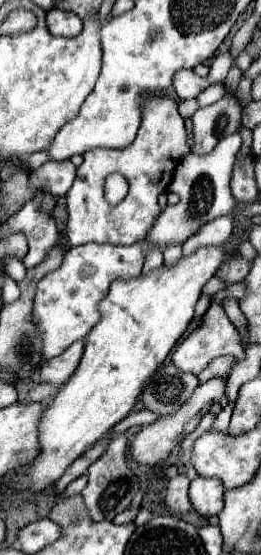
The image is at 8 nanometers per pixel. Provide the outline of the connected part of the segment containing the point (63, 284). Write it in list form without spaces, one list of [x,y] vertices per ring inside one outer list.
[[[140,242],[132,246],[112,244],[82,244],[72,246],[58,270],[46,274],[40,284],[32,306],[32,322],[42,336],[42,356],[54,358],[62,354],[72,342],[84,340],[88,332],[100,322],[98,304],[106,298],[112,280],[134,278],[142,272],[144,248]]]

